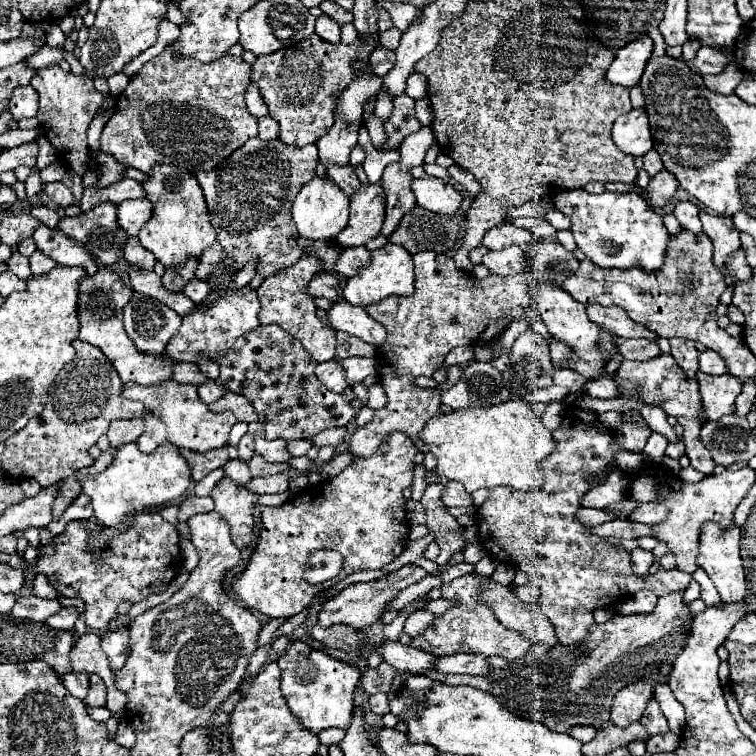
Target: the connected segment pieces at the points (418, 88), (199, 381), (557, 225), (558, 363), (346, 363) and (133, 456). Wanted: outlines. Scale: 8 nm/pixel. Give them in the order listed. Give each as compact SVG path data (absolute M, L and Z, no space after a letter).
M412 73L408 79L408 87L406 87L406 95L416 99L422 99L426 95L426 77L422 73Z
M178 363L178 365L174 365L174 381L192 383L192 385L200 387L208 381L208 377L194 363Z
M556 209L546 215L546 221L556 229L556 231L570 231L570 219L564 213L558 213Z
M552 337L550 339L550 355L552 355L552 365L556 369L564 369L566 357L570 357L570 349L566 349L566 345L562 345L562 341L554 341L554 337Z
M348 357L340 361L346 369L346 379L350 385L364 381L366 377L378 375L378 361L376 359L362 359L362 357Z
M136 443L122 445L106 471L98 477L88 477L82 483L82 491L90 495L96 517L110 529L120 531L130 513L150 511L160 505L168 505L186 495L192 485L190 467L174 445L162 445L154 453L142 453Z

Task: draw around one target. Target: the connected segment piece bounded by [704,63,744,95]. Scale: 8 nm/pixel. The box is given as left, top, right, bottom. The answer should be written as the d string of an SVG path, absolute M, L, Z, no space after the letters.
M730 63L726 67L726 71L718 73L718 75L710 75L710 77L704 77L704 83L708 89L714 89L716 93L720 95L732 95L734 89L742 81L742 71L738 69L738 65Z

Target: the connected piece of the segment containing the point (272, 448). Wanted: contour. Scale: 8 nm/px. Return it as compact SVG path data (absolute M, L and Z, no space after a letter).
M248 423L248 433L254 437L254 453L262 455L266 461L284 463L286 459L290 459L286 451L286 441L284 439L274 439L274 441L264 439L264 431L260 423Z

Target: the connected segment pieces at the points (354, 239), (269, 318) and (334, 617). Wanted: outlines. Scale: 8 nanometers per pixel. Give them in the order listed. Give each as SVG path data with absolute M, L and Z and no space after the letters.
M378 183L362 185L354 197L350 197L350 221L348 227L336 237L340 249L366 245L374 239L384 221L384 193Z
M304 255L296 265L286 267L282 271L278 271L276 275L268 277L260 287L258 287L258 301L262 305L258 319L262 325L270 325L276 323L280 325L286 333L292 333L294 337L298 337L298 341L302 341L304 349L310 353L310 357L314 357L314 361L330 361L334 359L334 347L336 347L336 331L326 327L318 315L316 315L316 305L312 297L306 297L306 285L308 281L314 277L314 273L320 271L320 261L316 257L308 257Z
M404 565L400 571L396 571L394 575L390 575L386 581L370 581L370 583L354 583L354 585L348 585L344 591L340 591L338 595L330 597L324 607L320 609L318 613L318 623L322 627L330 627L330 625L348 625L348 627L354 627L354 629L362 629L374 621L380 619L384 607L396 599L396 595L406 589L408 585L420 581L422 577L426 575L426 571L418 565Z

